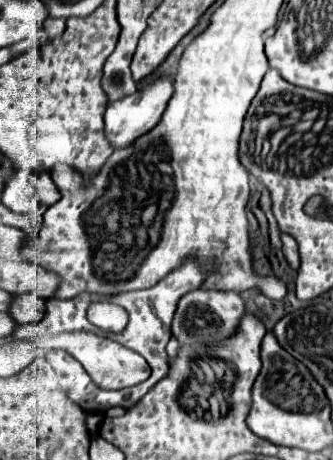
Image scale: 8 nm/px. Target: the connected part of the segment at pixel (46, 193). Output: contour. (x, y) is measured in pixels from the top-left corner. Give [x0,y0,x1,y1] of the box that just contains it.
[36,173,60,205]

